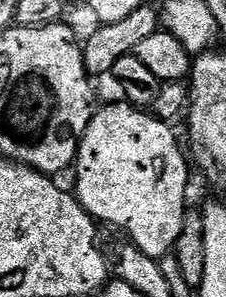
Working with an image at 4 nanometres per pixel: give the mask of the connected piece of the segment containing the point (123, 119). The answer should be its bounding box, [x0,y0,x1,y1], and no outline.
[76,104,190,259]

